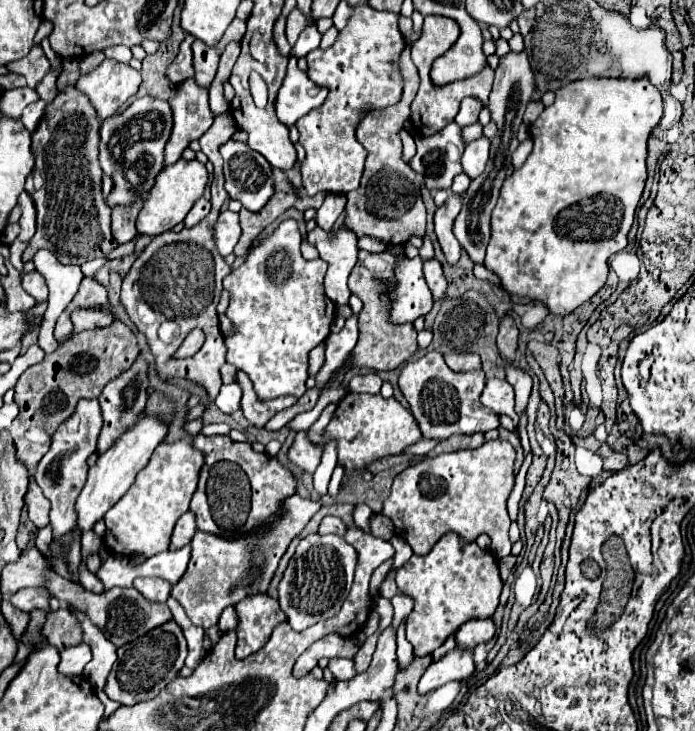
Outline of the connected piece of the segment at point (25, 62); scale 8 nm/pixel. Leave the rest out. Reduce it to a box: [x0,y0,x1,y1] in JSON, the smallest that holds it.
[7,45,51,89]

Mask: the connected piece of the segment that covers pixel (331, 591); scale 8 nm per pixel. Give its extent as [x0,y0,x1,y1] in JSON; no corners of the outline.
[279,533,357,631]

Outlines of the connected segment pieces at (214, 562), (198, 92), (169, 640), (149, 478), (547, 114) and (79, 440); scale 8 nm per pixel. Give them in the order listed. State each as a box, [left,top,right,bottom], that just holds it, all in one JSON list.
[[171,495,319,629],[165,79,213,165],[105,619,187,705],[105,439,203,557],[485,77,663,315],[35,399,103,537]]

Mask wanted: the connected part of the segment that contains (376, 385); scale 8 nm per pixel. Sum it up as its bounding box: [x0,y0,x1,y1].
[349,373,383,393]

